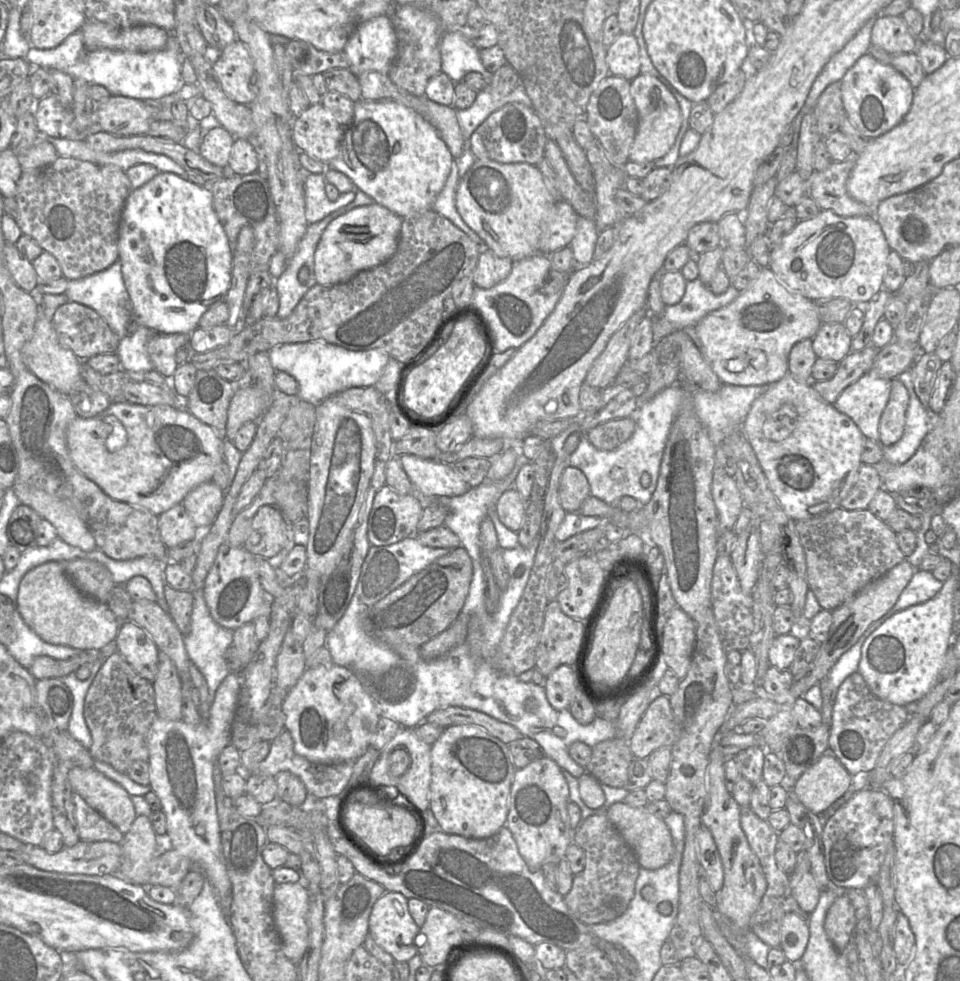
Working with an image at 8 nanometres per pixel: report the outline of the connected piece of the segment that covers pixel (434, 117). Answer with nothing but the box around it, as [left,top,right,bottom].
[419,96,467,158]

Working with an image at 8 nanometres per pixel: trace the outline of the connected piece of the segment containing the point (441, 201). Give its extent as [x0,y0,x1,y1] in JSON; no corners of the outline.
[431,159,487,250]

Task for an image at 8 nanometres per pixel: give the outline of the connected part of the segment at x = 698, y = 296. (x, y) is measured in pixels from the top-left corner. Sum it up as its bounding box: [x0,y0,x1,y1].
[652,278,739,345]

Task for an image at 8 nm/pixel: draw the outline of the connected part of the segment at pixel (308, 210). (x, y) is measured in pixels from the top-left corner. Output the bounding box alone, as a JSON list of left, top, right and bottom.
[305,174,356,224]

